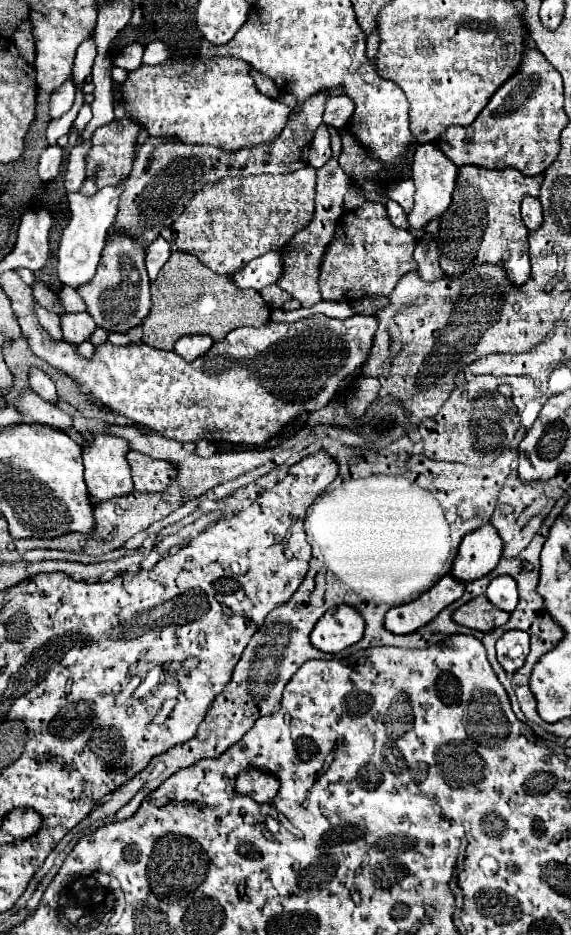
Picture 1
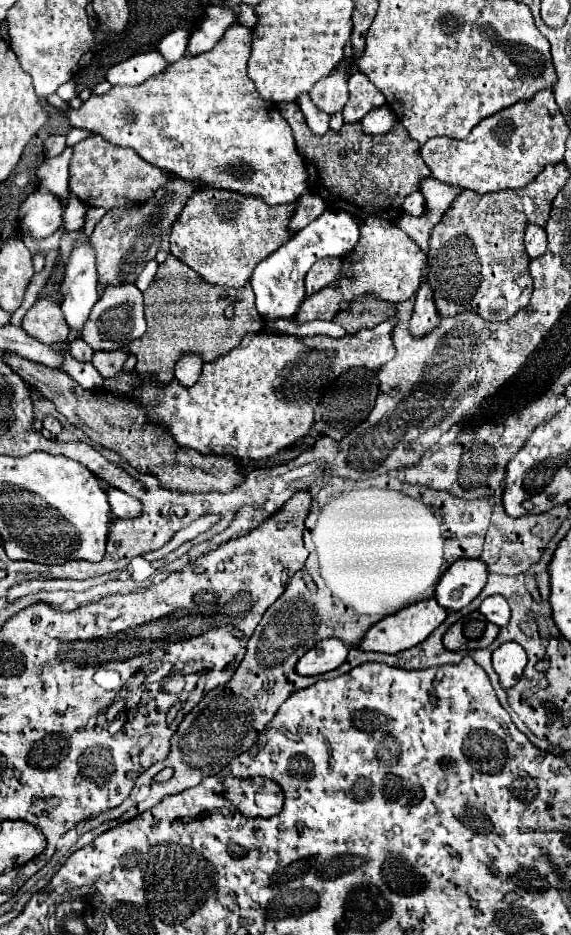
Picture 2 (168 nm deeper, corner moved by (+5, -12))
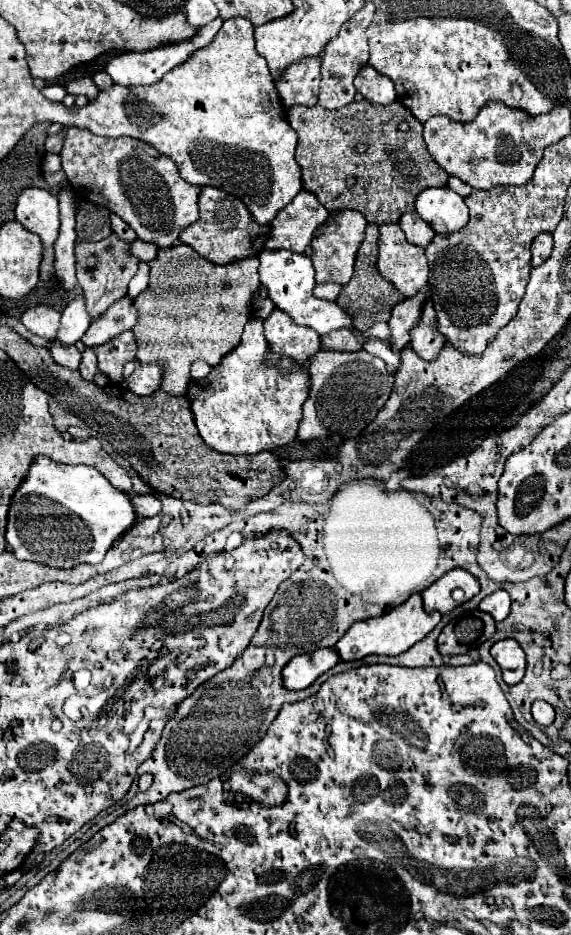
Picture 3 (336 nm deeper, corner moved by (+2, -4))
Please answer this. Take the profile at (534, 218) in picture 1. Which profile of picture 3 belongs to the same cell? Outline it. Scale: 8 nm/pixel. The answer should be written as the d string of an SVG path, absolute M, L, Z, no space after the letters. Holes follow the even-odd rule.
M540 232L532 242L532 266L540 266L552 252L552 234Z

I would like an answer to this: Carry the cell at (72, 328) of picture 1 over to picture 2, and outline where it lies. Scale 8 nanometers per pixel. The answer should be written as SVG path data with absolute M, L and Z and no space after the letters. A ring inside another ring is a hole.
M75 338L71 344L69 344L69 352L75 360L79 362L91 362L91 356L93 356L93 350L81 340L81 338Z

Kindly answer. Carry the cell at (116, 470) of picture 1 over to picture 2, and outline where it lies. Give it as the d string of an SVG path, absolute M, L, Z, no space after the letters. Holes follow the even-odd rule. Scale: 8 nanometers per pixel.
M109 488L107 496L109 496L109 504L111 504L115 518L137 518L137 516L141 516L141 500L131 498L117 488Z

